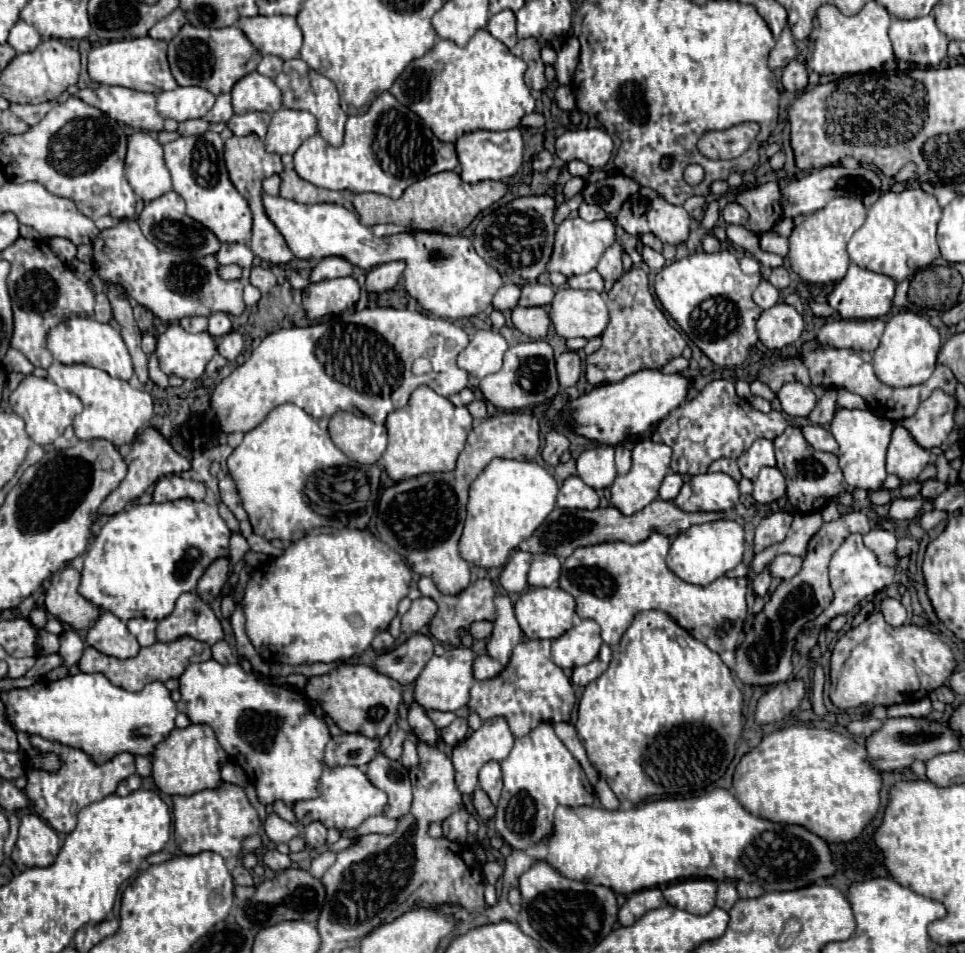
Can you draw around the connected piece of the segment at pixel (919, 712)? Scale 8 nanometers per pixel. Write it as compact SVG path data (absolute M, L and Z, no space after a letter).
M929 697L915 703L899 703L887 707L887 717L927 717L931 713Z

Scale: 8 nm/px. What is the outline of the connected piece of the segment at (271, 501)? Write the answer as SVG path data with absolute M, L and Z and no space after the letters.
M293 403L277 405L261 425L247 431L241 445L229 455L227 467L235 479L243 509L249 515L253 533L265 539L281 541L299 541L317 527L335 527L335 529L365 529L379 495L379 465L361 465L343 455L331 441L329 433L319 427L319 423L299 409Z

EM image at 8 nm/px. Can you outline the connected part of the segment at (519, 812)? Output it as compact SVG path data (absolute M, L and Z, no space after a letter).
M541 723L537 729L533 729L529 735L521 737L515 741L509 757L501 763L503 771L503 793L501 801L497 805L495 813L495 827L499 835L513 847L513 849L527 849L531 845L537 845L545 841L547 837L553 835L553 813L557 805L569 805L569 807L579 807L579 805L589 805L595 801L595 795L583 781L583 769L579 761L569 753L569 749L559 741L555 735L555 729L547 723Z

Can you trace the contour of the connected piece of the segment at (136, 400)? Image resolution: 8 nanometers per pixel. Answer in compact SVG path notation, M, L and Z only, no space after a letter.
M53 361L53 365L47 369L47 373L59 387L75 393L83 401L85 409L73 421L75 435L83 441L107 439L115 447L133 443L137 431L153 417L151 393L147 393L145 389L131 387L129 381L113 379L111 375L107 375L101 369L95 369L89 365L63 365L59 361Z

